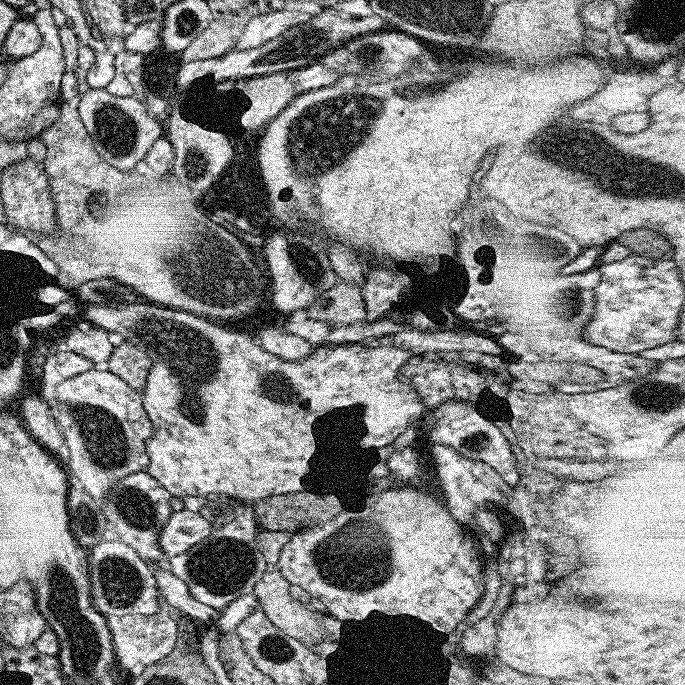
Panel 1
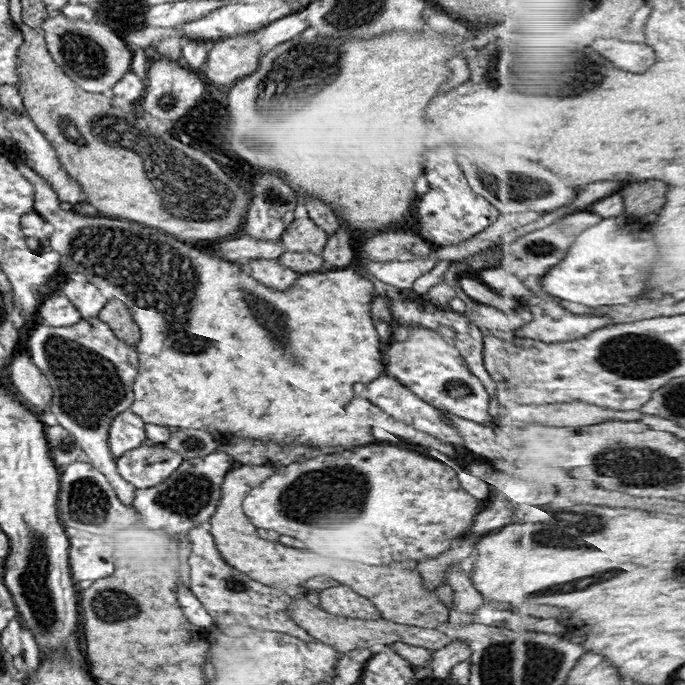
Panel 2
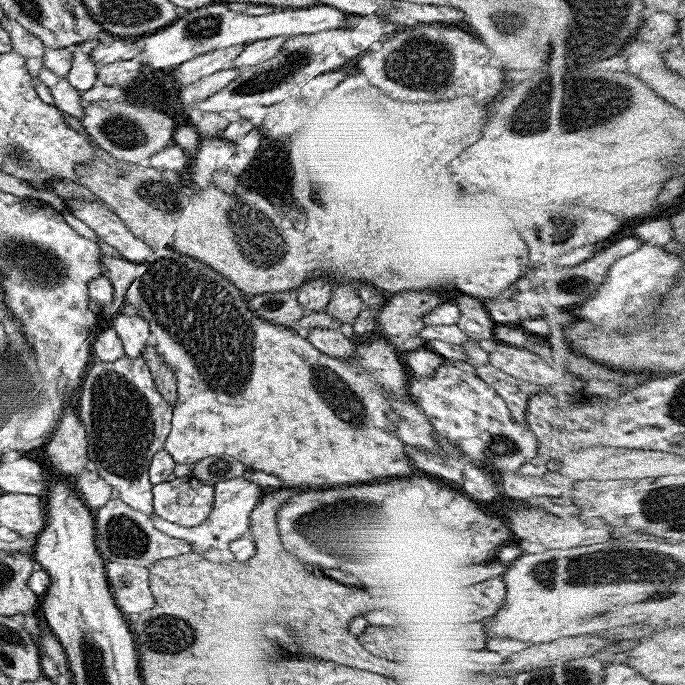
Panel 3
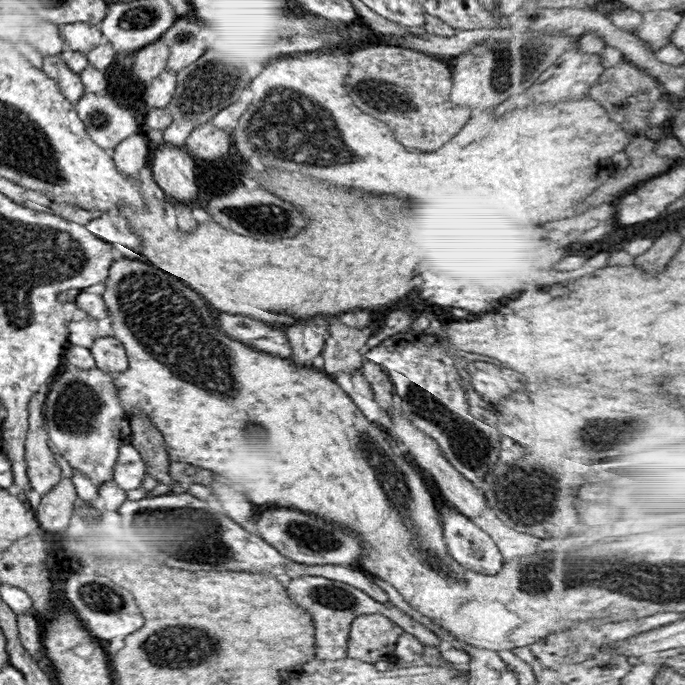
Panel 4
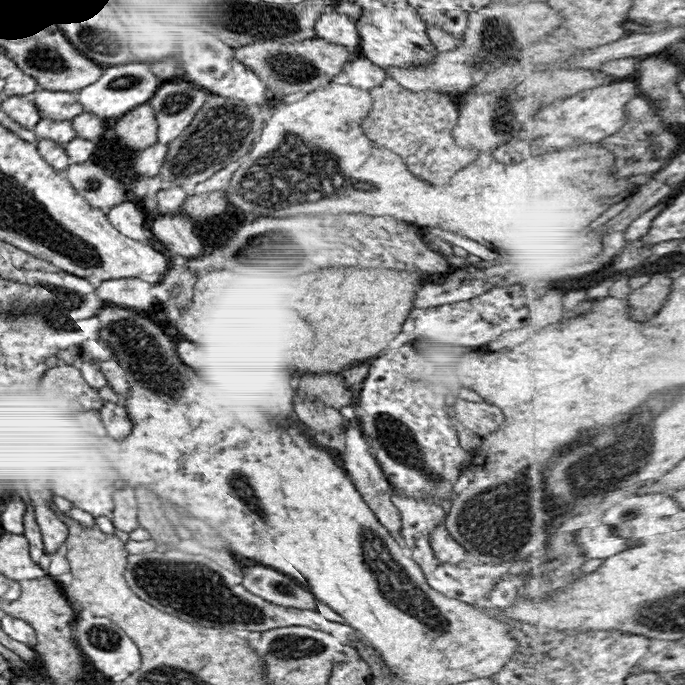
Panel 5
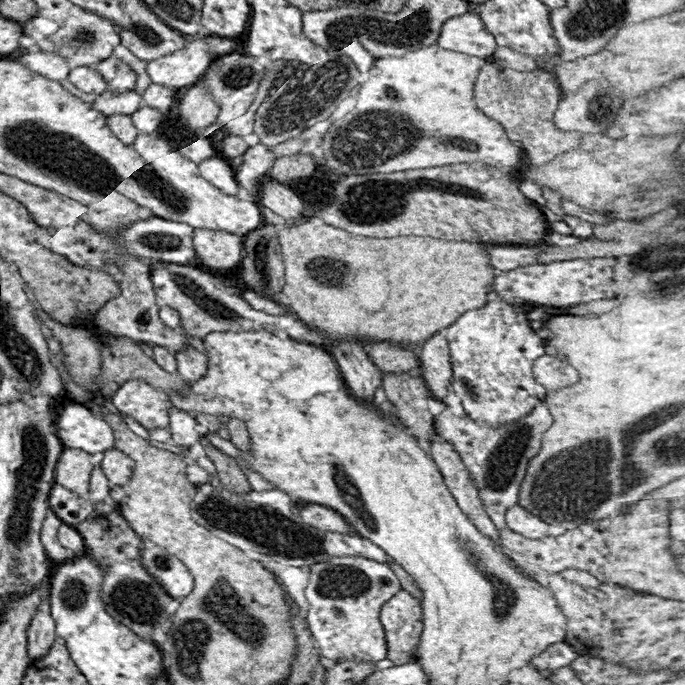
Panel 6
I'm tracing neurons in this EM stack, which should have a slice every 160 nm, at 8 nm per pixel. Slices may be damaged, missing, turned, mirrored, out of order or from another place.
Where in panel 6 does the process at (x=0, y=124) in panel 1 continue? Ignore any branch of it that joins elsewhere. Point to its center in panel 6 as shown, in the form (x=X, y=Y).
(x=13, y=120)

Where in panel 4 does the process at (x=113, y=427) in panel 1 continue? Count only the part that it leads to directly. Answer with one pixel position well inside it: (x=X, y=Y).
(x=82, y=416)

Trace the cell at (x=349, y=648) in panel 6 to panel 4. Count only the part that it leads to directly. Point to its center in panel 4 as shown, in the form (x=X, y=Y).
(x=331, y=605)

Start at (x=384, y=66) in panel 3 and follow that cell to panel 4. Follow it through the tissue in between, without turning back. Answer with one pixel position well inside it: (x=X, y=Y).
(x=408, y=91)

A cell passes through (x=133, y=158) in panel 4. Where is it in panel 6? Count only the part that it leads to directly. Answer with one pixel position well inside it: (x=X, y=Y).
(x=216, y=170)

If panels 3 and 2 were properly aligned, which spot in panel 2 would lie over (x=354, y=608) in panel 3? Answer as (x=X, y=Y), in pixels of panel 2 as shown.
(x=304, y=570)

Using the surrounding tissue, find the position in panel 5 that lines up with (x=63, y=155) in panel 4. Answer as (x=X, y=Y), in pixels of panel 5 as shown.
(x=60, y=212)

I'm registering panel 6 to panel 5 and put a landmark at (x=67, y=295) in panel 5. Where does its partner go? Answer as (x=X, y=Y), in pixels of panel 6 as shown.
(x=160, y=235)

